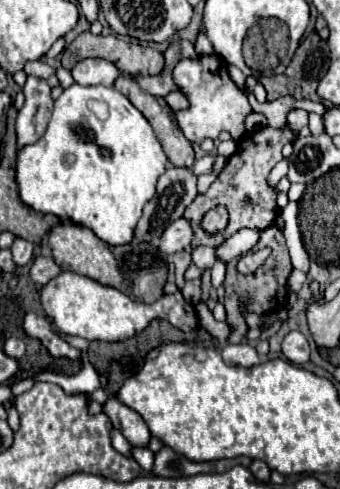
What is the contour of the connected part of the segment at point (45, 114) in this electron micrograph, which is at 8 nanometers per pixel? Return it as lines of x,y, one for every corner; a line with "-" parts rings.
28,76
24,84
24,108
18,112
16,118
16,132
18,132
18,146
26,146
28,142
36,142
48,124
52,114
52,96
50,86
46,80
36,76

